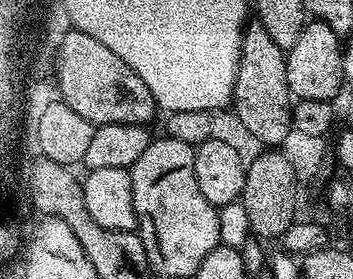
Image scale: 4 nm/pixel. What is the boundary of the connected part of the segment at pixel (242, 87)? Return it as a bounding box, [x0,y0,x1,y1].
[231,19,294,147]

